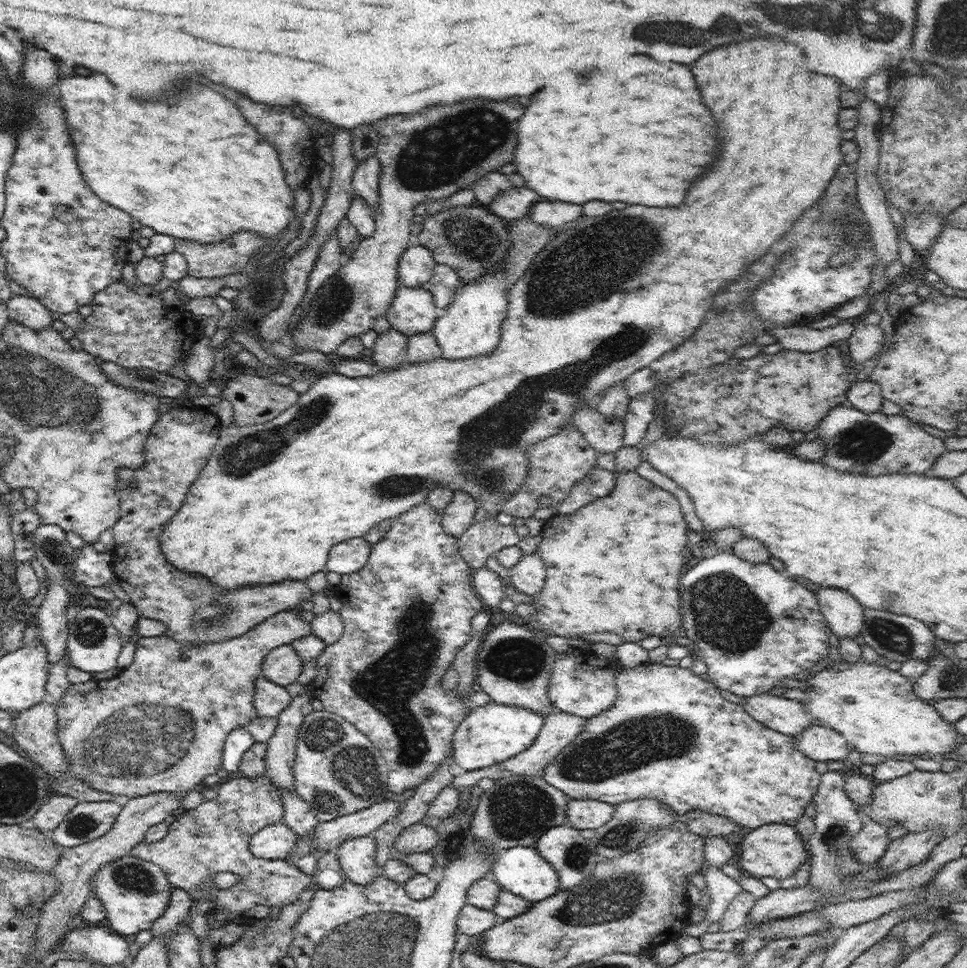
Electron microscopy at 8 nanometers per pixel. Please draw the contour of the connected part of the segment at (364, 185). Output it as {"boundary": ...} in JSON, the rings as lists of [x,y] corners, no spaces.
{"boundary":[[[372,155],[359,162],[353,177],[353,188],[356,195],[364,198],[368,206],[375,212],[378,208],[378,202],[380,202],[380,172],[381,162],[376,155]]]}

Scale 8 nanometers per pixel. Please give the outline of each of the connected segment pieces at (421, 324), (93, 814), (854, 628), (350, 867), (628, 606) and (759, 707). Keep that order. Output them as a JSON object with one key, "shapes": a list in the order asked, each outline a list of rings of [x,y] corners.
{"shapes":[[[[400,284],[385,318],[407,337],[428,333],[438,319],[433,294],[426,286],[410,288]]],[[[119,800],[78,802],[49,835],[62,849],[90,842],[112,828],[122,809]]],[[[819,586],[815,594],[819,609],[839,640],[860,634],[864,607],[848,591],[831,586]]],[[[372,835],[345,840],[335,851],[348,880],[357,885],[367,885],[381,873],[375,861],[377,842]]],[[[636,471],[619,472],[615,478],[615,485],[612,492],[604,498],[599,498],[582,508],[579,508],[574,514],[562,515],[557,513],[553,517],[544,520],[543,529],[541,531],[542,540],[538,545],[536,553],[541,556],[544,561],[547,572],[545,585],[542,590],[533,597],[533,603],[536,609],[537,623],[540,625],[540,632],[544,632],[550,636],[575,637],[579,634],[594,634],[594,632],[613,632],[621,636],[623,642],[637,642],[647,636],[659,636],[668,638],[674,635],[674,632],[680,628],[683,618],[680,612],[681,596],[680,596],[680,572],[682,564],[685,563],[684,547],[688,542],[688,525],[680,511],[680,503],[672,493],[663,490],[654,485]]],[[[772,694],[746,698],[741,705],[756,721],[782,734],[796,737],[811,725],[811,718],[800,702]]]]}

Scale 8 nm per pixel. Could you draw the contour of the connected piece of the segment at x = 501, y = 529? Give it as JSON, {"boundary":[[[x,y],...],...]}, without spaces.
{"boundary":[[[486,517],[482,522],[472,523],[471,528],[457,538],[457,547],[472,570],[482,568],[491,554],[496,555],[503,548],[519,544],[521,538],[514,527]]]}

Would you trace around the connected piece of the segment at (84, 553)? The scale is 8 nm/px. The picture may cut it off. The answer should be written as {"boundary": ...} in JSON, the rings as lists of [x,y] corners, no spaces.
{"boundary":[[[92,543],[84,544],[78,551],[74,566],[75,581],[86,586],[106,586],[111,581],[116,581],[111,552],[97,552]]]}

